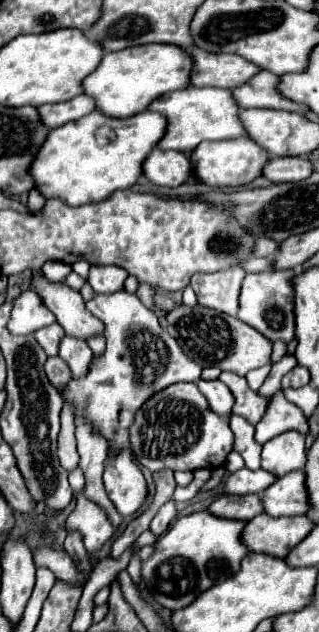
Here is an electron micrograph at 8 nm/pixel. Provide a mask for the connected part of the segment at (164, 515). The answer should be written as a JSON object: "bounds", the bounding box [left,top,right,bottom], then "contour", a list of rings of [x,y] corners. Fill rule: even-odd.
{"bounds":[149,500,177,538],"contour":[[[169,500],[167,504],[163,504],[159,508],[159,512],[155,514],[155,518],[151,520],[151,526],[149,526],[149,530],[155,534],[155,538],[159,538],[169,528],[169,524],[173,522],[175,516],[177,516],[177,510],[175,510],[175,502],[173,500]]]}

